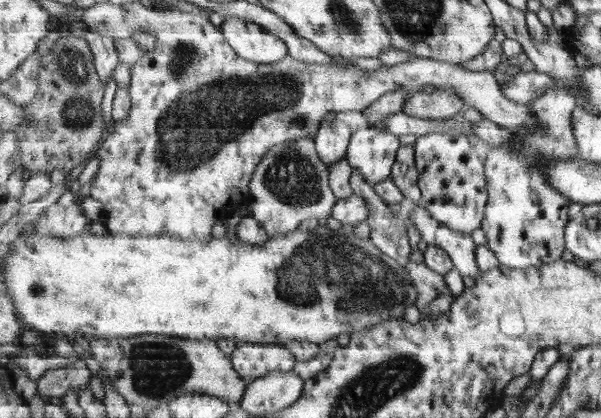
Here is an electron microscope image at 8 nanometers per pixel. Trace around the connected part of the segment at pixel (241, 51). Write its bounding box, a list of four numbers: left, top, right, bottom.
[220,17,288,63]

